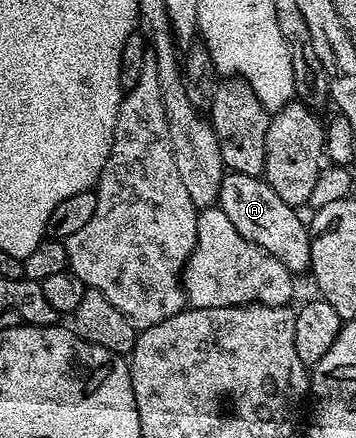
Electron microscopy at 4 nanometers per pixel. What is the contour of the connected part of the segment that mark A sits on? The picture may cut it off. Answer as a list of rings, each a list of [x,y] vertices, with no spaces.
[[[229,171],[223,177],[219,185],[219,197],[217,203],[223,213],[227,213],[227,218],[231,220],[231,225],[247,237],[259,249],[271,253],[287,265],[287,269],[294,273],[300,271],[308,272],[311,267],[311,245],[309,244],[309,229],[306,220],[300,219],[298,208],[287,205],[287,201],[282,201],[279,193],[271,189],[271,185],[265,182],[264,178]]]

